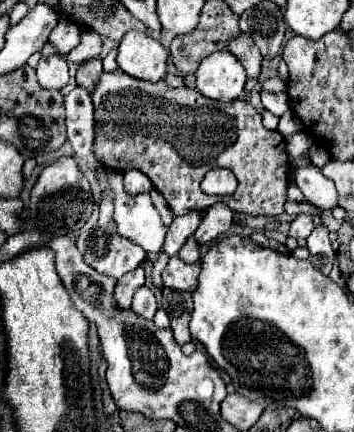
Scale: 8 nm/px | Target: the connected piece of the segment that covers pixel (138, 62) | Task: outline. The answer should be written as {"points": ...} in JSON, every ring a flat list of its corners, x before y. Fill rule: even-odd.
{"points":[[130,31,122,37,118,47,118,67,128,73,130,77,144,79,144,81,160,81,166,75,166,59,168,49,160,45,154,37]]}

